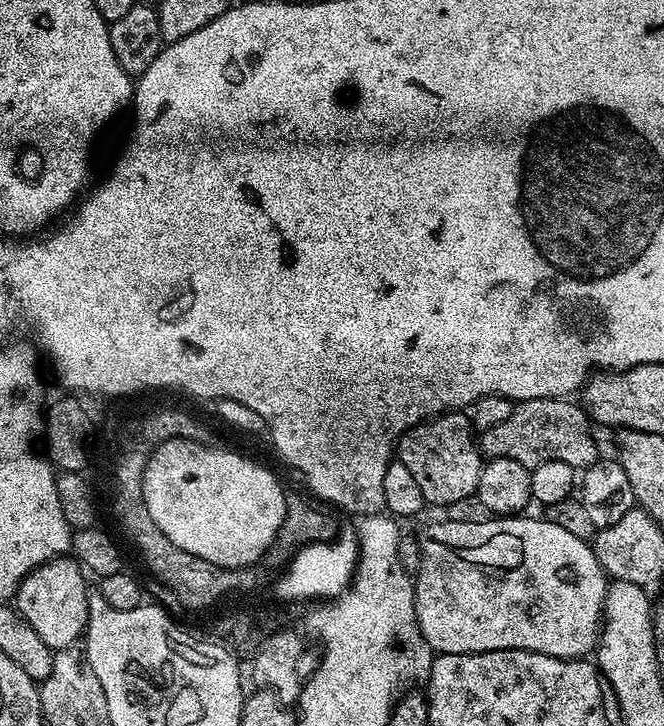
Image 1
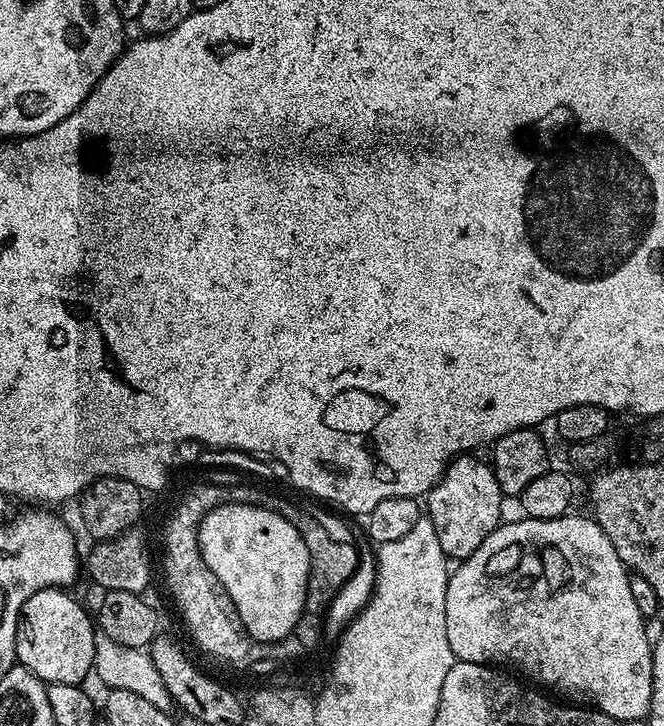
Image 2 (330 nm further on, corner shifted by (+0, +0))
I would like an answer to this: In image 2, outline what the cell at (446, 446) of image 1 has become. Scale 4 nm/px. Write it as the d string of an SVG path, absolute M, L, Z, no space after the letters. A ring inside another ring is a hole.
M461 454L445 468L437 484L426 493L426 516L434 522L434 530L438 530L438 542L442 542L442 550L449 561L464 560L487 542L488 535L500 524L500 500L502 493L491 464L478 462L471 454Z

